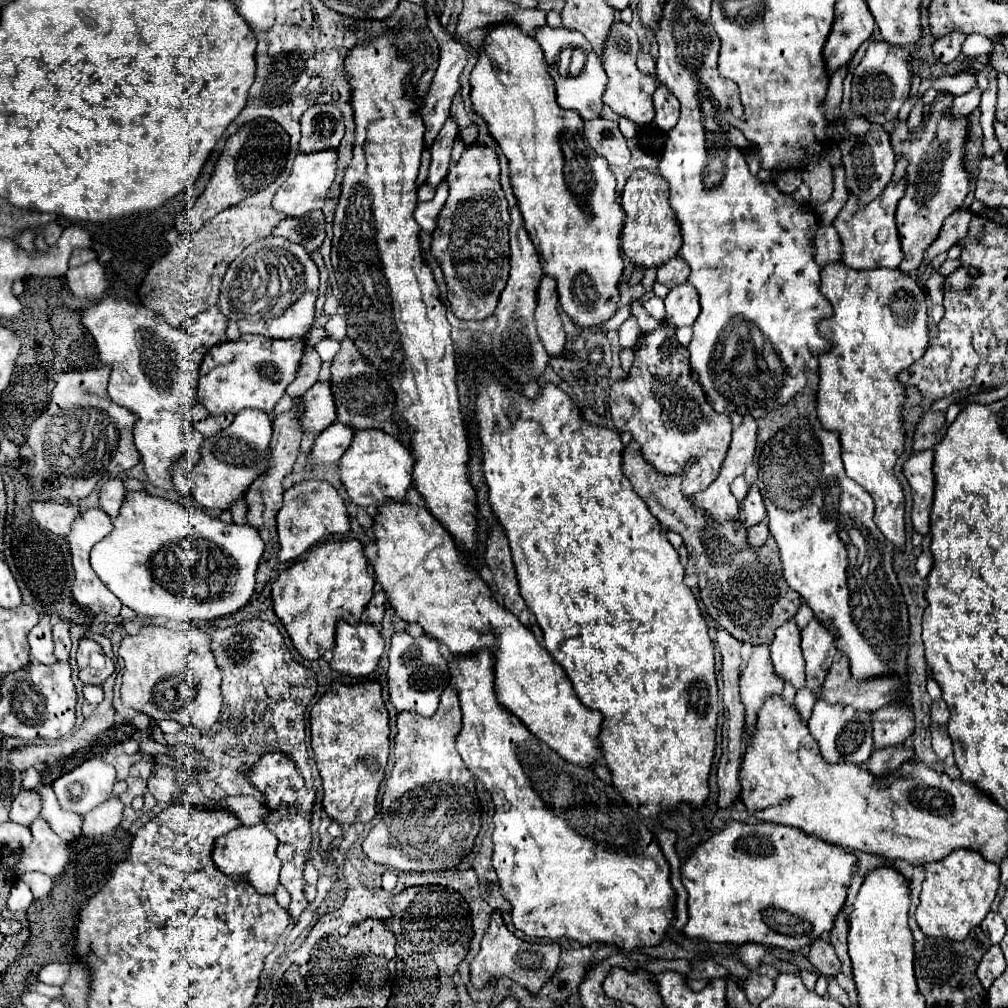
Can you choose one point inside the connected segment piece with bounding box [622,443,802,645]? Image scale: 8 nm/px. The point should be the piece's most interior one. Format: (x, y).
(743, 589)

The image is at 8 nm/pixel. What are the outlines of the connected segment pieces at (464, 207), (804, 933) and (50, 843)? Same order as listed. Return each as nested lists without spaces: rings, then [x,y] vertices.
[[[472,143],[464,149],[462,157],[454,163],[454,167],[446,175],[446,183],[450,187],[448,201],[444,209],[438,215],[438,229],[432,235],[432,255],[438,259],[444,279],[448,285],[448,299],[452,305],[452,311],[458,319],[472,319],[482,321],[490,315],[494,315],[500,293],[508,281],[508,227],[510,227],[510,213],[508,213],[508,201],[504,197],[502,185],[500,185],[500,161],[494,149]]]
[[[726,821],[726,827],[722,827],[718,833],[714,833],[712,837],[708,837],[706,841],[698,843],[692,853],[682,861],[680,867],[680,879],[682,885],[688,891],[688,923],[684,925],[684,935],[686,937],[696,937],[696,939],[704,939],[704,941],[714,941],[714,943],[762,943],[762,945],[770,945],[770,947],[780,947],[786,951],[798,951],[802,947],[808,947],[816,937],[820,937],[822,933],[832,929],[834,917],[838,915],[838,911],[842,909],[844,901],[846,901],[846,889],[850,885],[850,869],[856,865],[856,857],[846,853],[842,847],[838,845],[830,845],[814,835],[804,835],[800,829],[796,827],[788,827],[788,825],[774,825],[774,823],[740,823],[740,821]]]
[[[42,817],[34,819],[32,823],[32,843],[24,849],[20,861],[14,867],[16,879],[22,879],[28,871],[40,871],[46,875],[56,877],[64,871],[68,863],[68,845],[62,841],[44,821]]]

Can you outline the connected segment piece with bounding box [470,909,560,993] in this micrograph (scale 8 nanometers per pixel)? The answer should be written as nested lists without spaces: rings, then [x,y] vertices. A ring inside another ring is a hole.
[[[496,909],[490,915],[488,929],[486,929],[486,933],[484,933],[484,937],[480,941],[480,951],[478,951],[478,955],[470,963],[470,981],[472,981],[474,987],[484,987],[484,983],[488,983],[490,979],[510,977],[518,985],[526,987],[530,993],[538,993],[540,987],[556,971],[558,961],[560,961],[560,947],[558,947],[558,943],[548,943],[548,945],[536,943],[536,945],[532,945],[532,943],[516,937],[512,931],[508,931],[508,927],[502,921],[500,911]]]

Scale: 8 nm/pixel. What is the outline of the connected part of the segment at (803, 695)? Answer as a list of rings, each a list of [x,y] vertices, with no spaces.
[[[802,689],[802,691],[796,693],[794,707],[796,707],[796,711],[798,711],[798,715],[800,715],[800,719],[802,719],[804,723],[808,723],[810,711],[812,711],[814,703],[816,703],[816,695],[814,695],[810,689]]]

